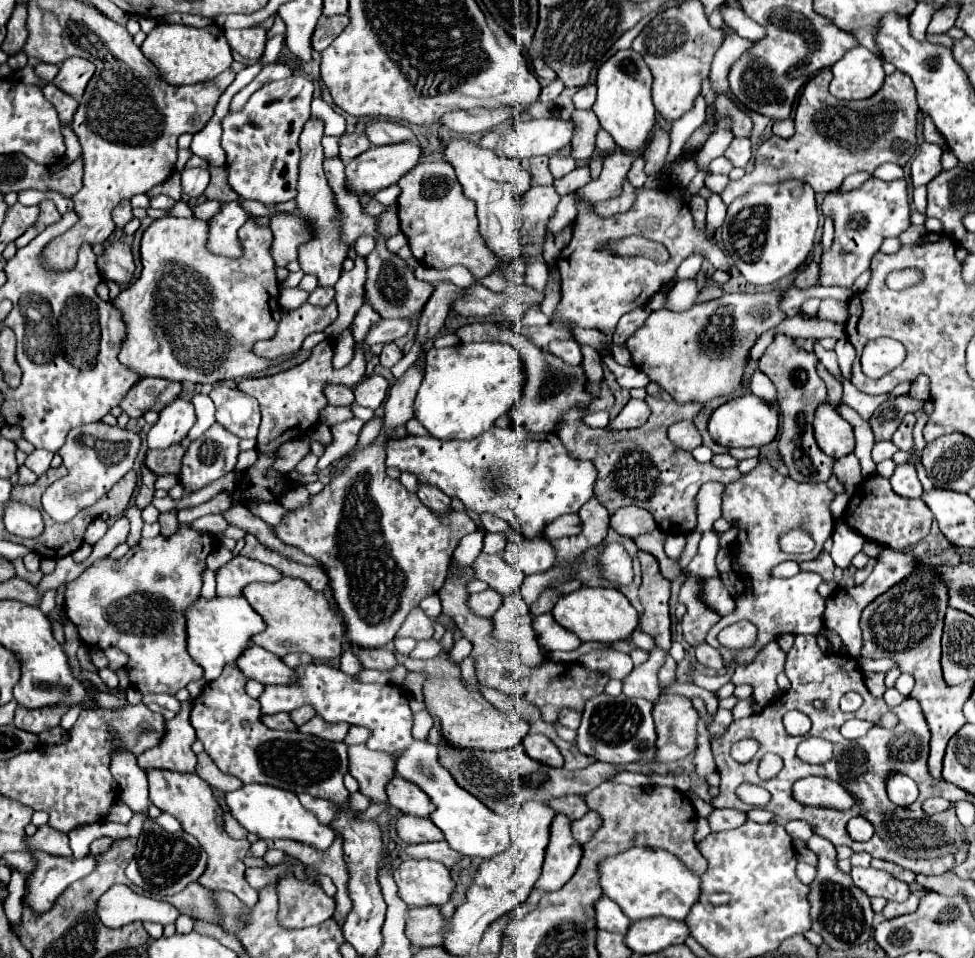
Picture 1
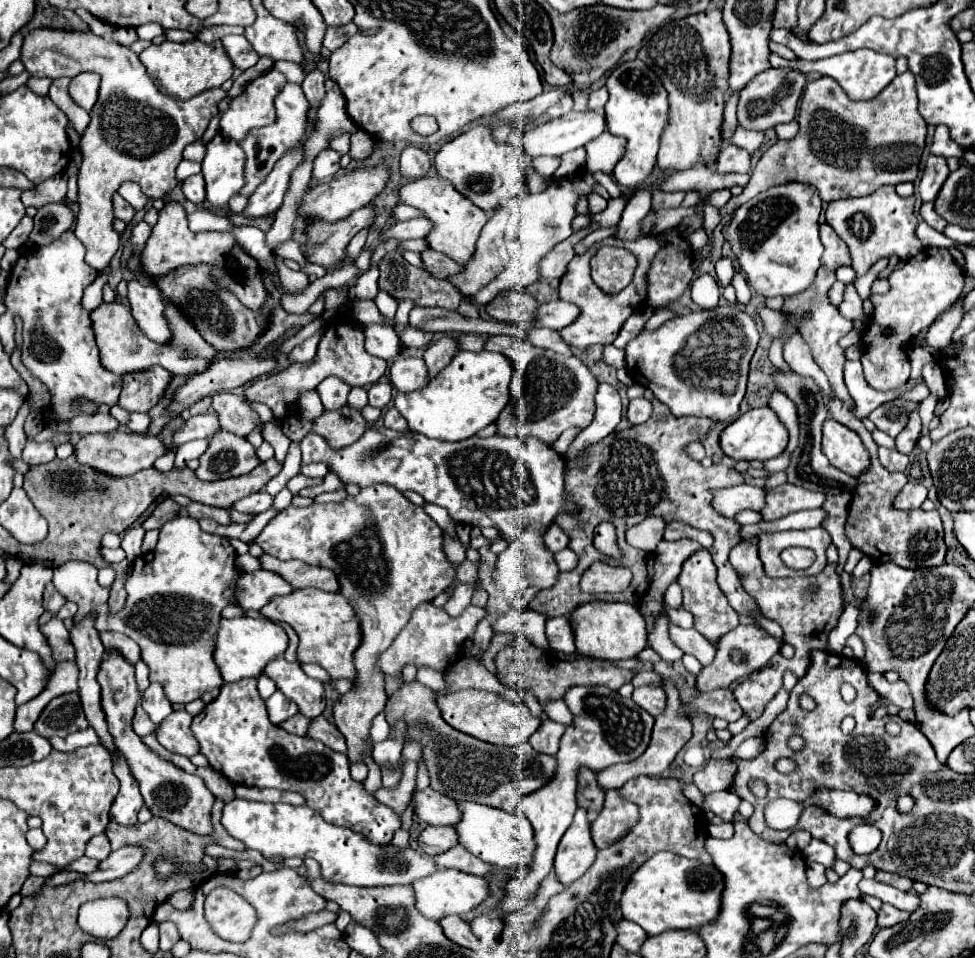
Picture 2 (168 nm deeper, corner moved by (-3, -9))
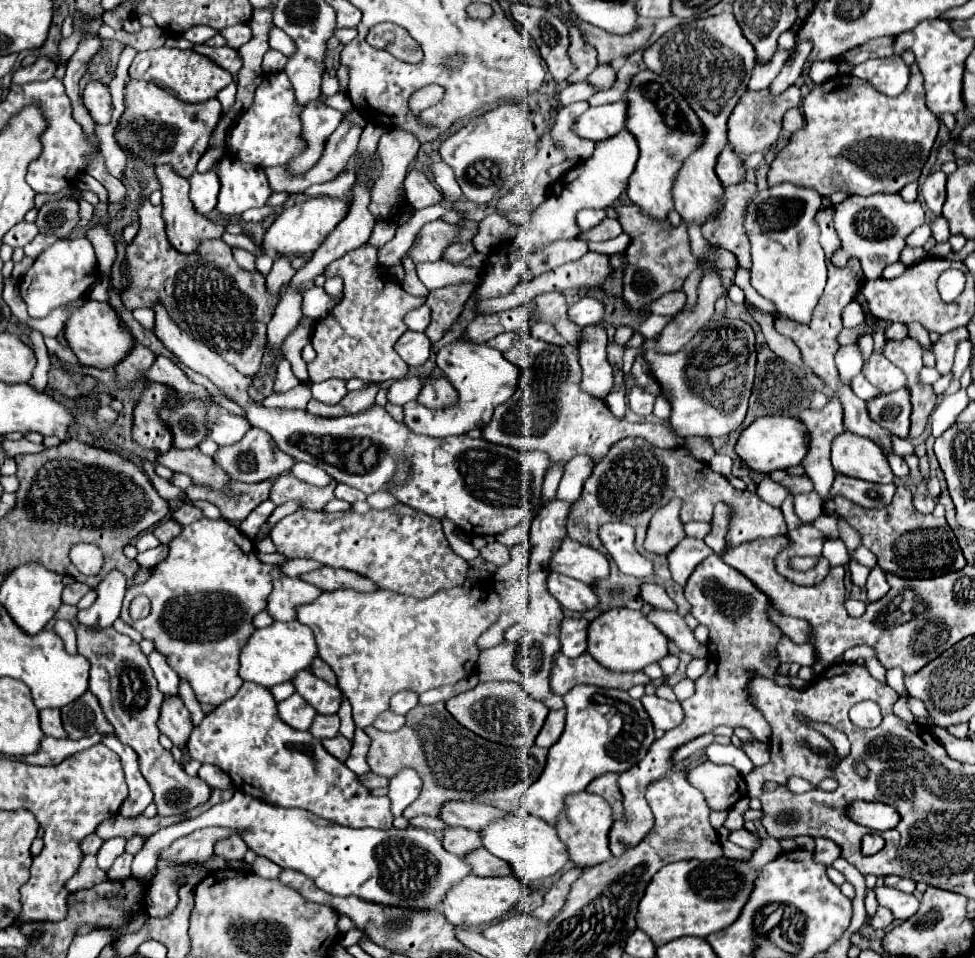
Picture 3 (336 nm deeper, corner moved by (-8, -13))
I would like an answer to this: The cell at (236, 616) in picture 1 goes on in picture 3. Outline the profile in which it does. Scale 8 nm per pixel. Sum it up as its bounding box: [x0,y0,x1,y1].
[240,620,318,688]

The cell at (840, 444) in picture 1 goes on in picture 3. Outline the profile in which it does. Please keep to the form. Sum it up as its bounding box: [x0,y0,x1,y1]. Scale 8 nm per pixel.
[832,432,894,484]

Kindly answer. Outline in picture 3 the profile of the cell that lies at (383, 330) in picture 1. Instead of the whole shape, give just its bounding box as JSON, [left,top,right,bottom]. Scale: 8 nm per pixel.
[404,304,430,330]

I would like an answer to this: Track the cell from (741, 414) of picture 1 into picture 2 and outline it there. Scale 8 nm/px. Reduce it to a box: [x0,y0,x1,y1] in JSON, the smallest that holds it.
[719,406,789,460]

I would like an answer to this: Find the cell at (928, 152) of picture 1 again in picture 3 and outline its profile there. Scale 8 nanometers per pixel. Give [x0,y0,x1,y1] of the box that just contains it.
[922,170,946,216]

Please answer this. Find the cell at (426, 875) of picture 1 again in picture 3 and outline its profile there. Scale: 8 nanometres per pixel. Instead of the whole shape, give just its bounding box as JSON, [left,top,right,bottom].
[442,876,530,926]

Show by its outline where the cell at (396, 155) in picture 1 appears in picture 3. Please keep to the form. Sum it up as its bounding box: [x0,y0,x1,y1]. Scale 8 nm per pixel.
[260,198,348,256]

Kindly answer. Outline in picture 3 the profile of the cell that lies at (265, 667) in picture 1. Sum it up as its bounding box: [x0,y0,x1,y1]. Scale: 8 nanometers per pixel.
[294,672,342,714]

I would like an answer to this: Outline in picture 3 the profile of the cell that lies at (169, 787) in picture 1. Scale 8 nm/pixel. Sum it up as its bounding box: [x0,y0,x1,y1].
[76,624,212,816]

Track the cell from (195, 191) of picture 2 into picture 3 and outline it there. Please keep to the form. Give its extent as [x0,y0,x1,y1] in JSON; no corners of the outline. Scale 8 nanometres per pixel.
[190,168,220,214]

